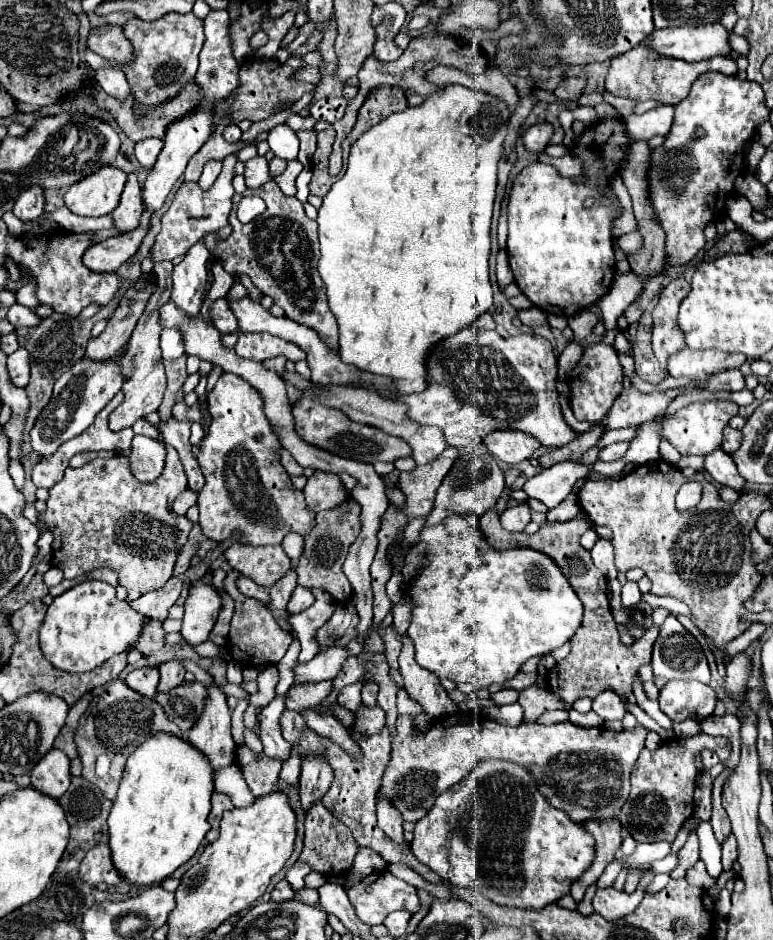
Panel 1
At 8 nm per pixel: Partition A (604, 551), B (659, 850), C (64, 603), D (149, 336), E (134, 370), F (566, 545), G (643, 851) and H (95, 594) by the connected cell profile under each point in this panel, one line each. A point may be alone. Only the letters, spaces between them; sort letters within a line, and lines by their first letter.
A
B G
C H
D E
F

